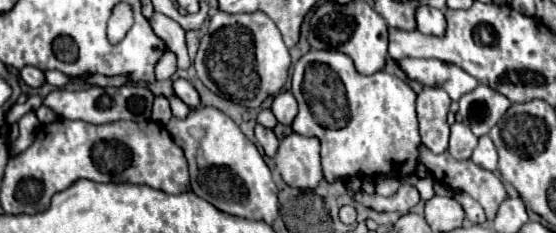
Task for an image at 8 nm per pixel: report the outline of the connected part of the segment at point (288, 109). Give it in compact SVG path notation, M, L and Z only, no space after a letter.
M289 91L279 93L279 95L273 99L273 103L271 103L271 111L273 111L273 115L277 117L279 123L291 125L291 121L293 121L295 115L297 115L297 101L295 101L295 97L293 97Z

